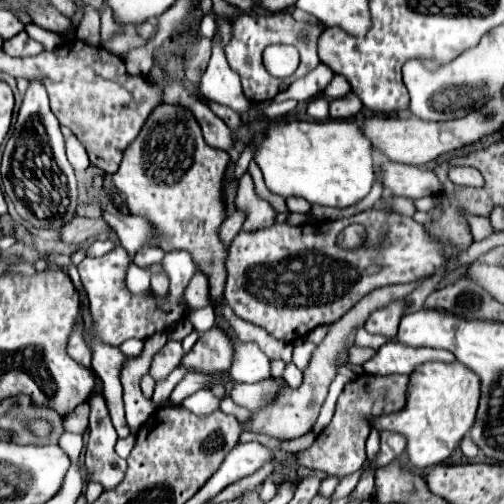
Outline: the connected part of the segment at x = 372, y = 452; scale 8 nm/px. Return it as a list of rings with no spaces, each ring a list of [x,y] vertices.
[[[373,430],[367,438],[367,460],[373,460],[379,452],[379,432]]]

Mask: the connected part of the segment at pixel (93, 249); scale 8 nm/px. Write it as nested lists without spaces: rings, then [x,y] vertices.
[[[95,240],[95,242],[91,242],[89,244],[89,248],[87,248],[87,256],[91,256],[91,258],[95,258],[95,256],[103,256],[105,252],[109,252],[109,250],[113,250],[115,248],[115,244],[113,242],[103,242],[103,240]]]

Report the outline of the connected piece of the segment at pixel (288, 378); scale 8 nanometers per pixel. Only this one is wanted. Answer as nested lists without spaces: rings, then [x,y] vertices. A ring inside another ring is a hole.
[[[289,362],[289,364],[285,364],[285,370],[283,370],[283,378],[285,378],[285,382],[287,384],[291,384],[293,388],[295,386],[299,386],[299,382],[301,382],[301,370],[293,364],[293,362]]]

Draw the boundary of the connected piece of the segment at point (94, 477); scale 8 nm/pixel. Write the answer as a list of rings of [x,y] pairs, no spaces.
[[[95,394],[89,404],[89,442],[85,450],[87,482],[99,482],[103,490],[113,490],[125,478],[127,462],[115,454],[117,432],[111,424],[103,396]]]

